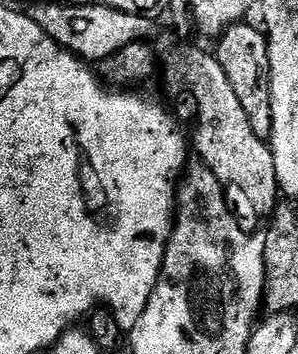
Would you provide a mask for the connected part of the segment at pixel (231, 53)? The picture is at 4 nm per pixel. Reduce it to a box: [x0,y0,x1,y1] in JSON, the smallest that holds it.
[217,23,273,142]

